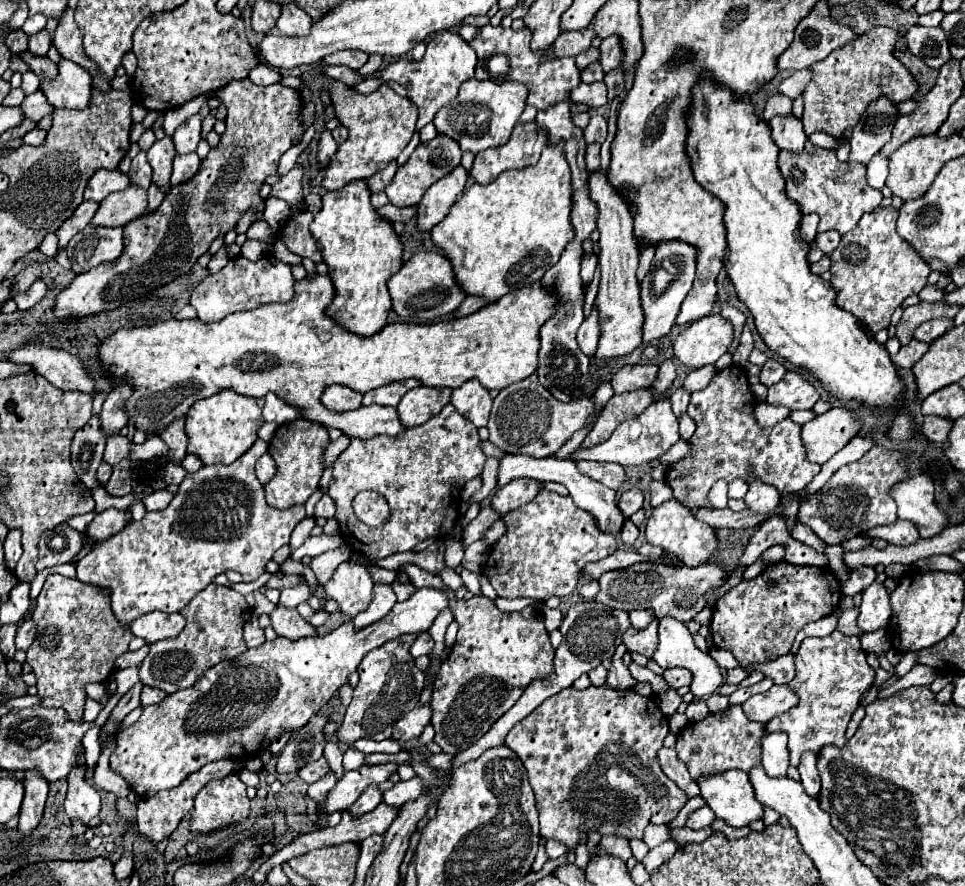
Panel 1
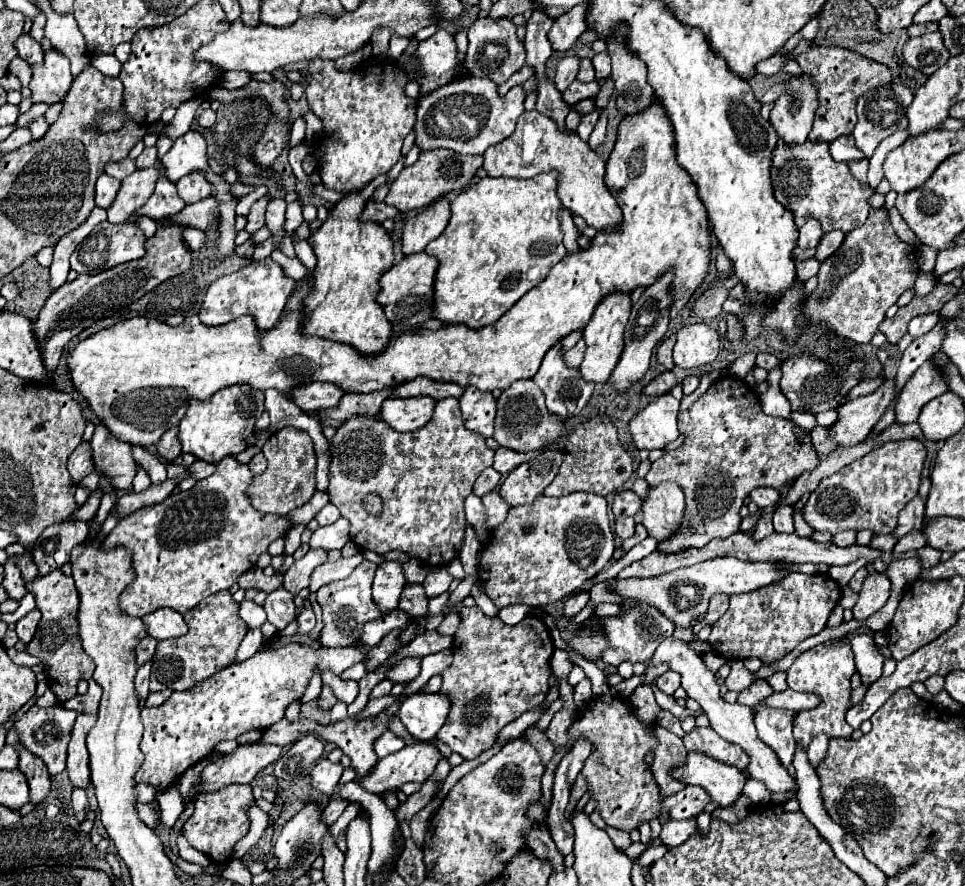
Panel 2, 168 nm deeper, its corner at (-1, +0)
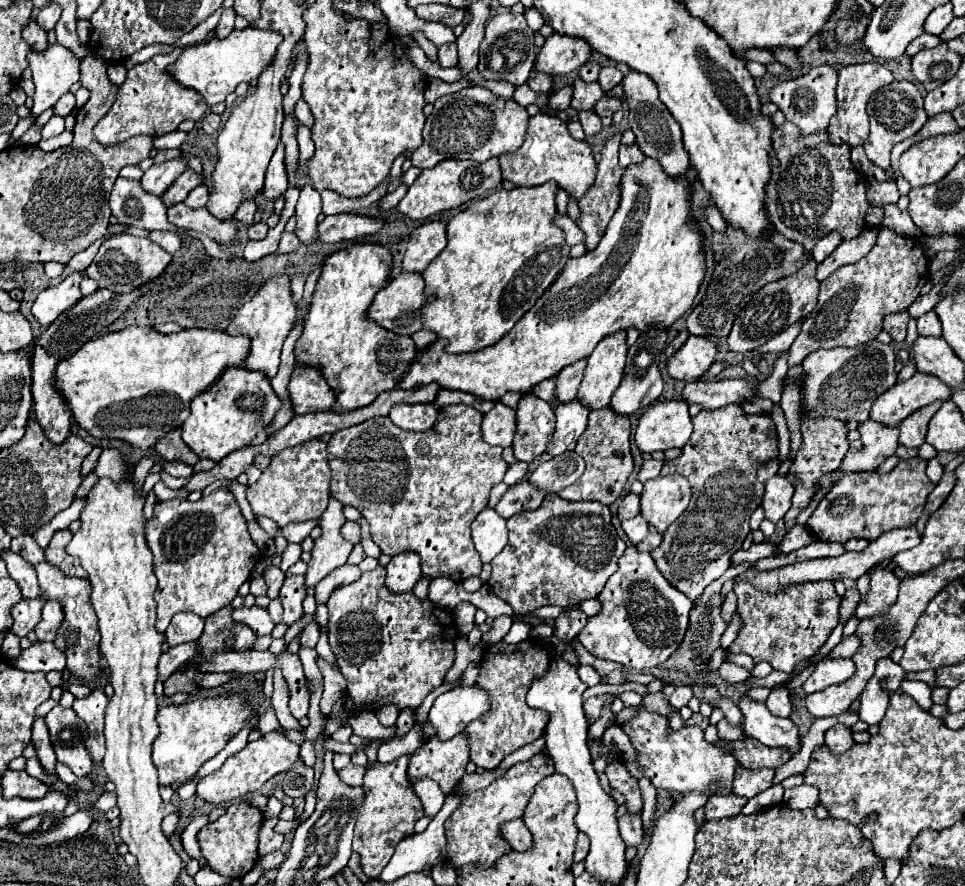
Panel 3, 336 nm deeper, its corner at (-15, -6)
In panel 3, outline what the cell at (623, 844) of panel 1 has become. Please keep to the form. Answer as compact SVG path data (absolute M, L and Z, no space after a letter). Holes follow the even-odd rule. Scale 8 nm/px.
M624 813L620 819L620 835L624 839L626 845L638 845L644 837L644 829L642 829L642 819L640 819L640 813L636 815L630 815L630 813Z

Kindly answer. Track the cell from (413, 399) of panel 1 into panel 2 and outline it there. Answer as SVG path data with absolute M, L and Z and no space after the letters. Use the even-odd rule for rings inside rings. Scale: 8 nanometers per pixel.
M418 395L410 399L390 397L382 403L382 419L396 431L414 431L424 427L434 415L436 399L428 395Z

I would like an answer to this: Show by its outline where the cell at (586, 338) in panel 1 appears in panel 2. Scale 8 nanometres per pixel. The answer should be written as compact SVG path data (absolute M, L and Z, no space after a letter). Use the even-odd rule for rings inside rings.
M580 339L570 351L566 351L566 363L568 363L570 367L578 367L578 365L582 363L584 351L586 351L586 343L584 343L584 339Z

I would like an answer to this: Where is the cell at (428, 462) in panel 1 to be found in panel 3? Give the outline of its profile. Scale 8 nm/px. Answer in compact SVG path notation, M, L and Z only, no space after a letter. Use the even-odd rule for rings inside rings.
M448 405L438 411L436 423L422 433L404 431L388 417L376 417L342 429L328 441L328 465L332 469L330 495L362 513L370 523L372 541L384 555L394 557L404 551L416 551L422 559L424 577L450 577L452 581L462 583L472 575L480 575L482 561L480 555L476 555L470 525L488 505L490 489L502 481L508 469L502 459L502 449L484 443L480 425L480 411L464 405Z

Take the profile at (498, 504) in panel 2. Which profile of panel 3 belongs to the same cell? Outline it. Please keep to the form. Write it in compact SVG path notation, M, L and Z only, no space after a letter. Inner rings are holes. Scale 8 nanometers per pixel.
M520 481L512 487L508 487L508 491L502 495L500 503L496 505L496 511L504 517L510 519L510 515L516 515L524 509L536 509L540 507L542 499L546 497L546 491L540 491L538 487L534 487L530 481Z

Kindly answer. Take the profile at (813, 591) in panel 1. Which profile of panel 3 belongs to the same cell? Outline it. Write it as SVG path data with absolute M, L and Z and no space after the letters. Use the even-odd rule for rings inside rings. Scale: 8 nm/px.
M736 581L734 593L738 597L738 613L742 615L744 627L730 645L730 651L746 653L756 663L768 661L776 671L792 673L800 661L810 659L820 651L838 625L840 597L836 595L832 581L800 583L784 587L774 595L752 587L750 581Z

